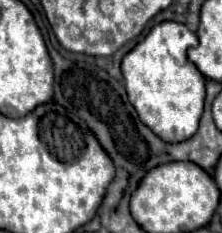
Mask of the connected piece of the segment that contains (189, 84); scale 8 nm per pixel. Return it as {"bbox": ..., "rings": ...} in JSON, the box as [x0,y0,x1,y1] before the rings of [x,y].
{"bbox":[121,23,205,143],"rings":[[[157,23],[121,61],[129,101],[141,121],[163,141],[177,143],[189,139],[199,125],[205,101],[205,77],[187,59],[187,49],[197,45],[197,35],[183,23]]]}

